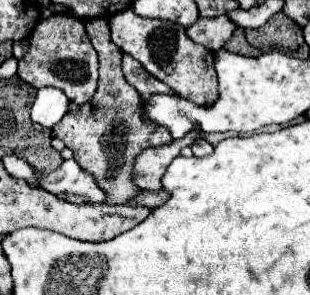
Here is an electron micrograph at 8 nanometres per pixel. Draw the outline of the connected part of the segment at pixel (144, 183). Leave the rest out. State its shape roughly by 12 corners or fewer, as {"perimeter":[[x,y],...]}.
{"perimeter":[[188,132],[168,146],[144,150],[134,164],[142,190],[160,190],[166,166],[202,134],[210,144],[230,132]]}

